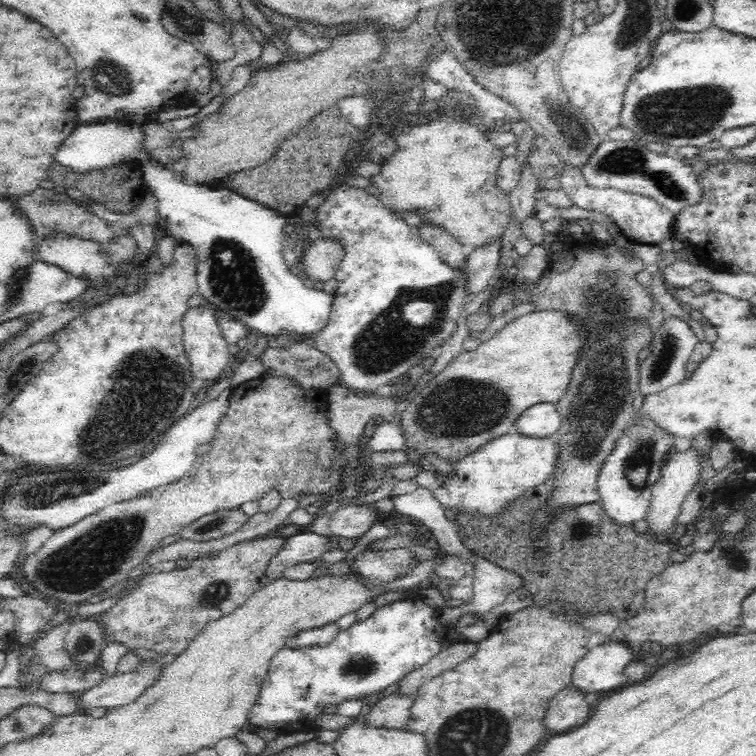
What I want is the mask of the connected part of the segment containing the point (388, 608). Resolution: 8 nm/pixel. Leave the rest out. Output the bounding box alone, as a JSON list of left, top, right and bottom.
[247,595,451,733]

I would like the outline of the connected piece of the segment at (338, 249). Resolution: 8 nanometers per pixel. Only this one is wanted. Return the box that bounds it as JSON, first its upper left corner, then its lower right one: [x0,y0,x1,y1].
[301,237,347,281]

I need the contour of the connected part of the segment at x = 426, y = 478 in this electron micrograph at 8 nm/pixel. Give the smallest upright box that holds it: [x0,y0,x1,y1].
[413,431,555,516]

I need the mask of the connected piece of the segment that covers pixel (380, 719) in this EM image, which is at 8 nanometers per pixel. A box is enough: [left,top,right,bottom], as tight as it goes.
[365,691,416,729]

